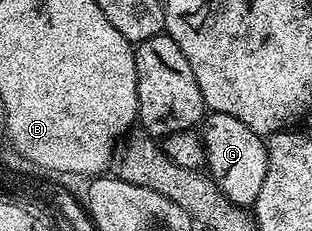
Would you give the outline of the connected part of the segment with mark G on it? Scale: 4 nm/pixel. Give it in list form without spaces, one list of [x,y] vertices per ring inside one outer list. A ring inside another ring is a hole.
[[[210,112],[200,125],[202,142],[206,147],[206,167],[211,180],[218,184],[218,188],[229,200],[243,206],[253,206],[260,194],[260,186],[264,186],[264,174],[268,170],[268,154],[266,140],[255,134],[251,128],[244,126],[240,118],[232,118],[232,114]]]

